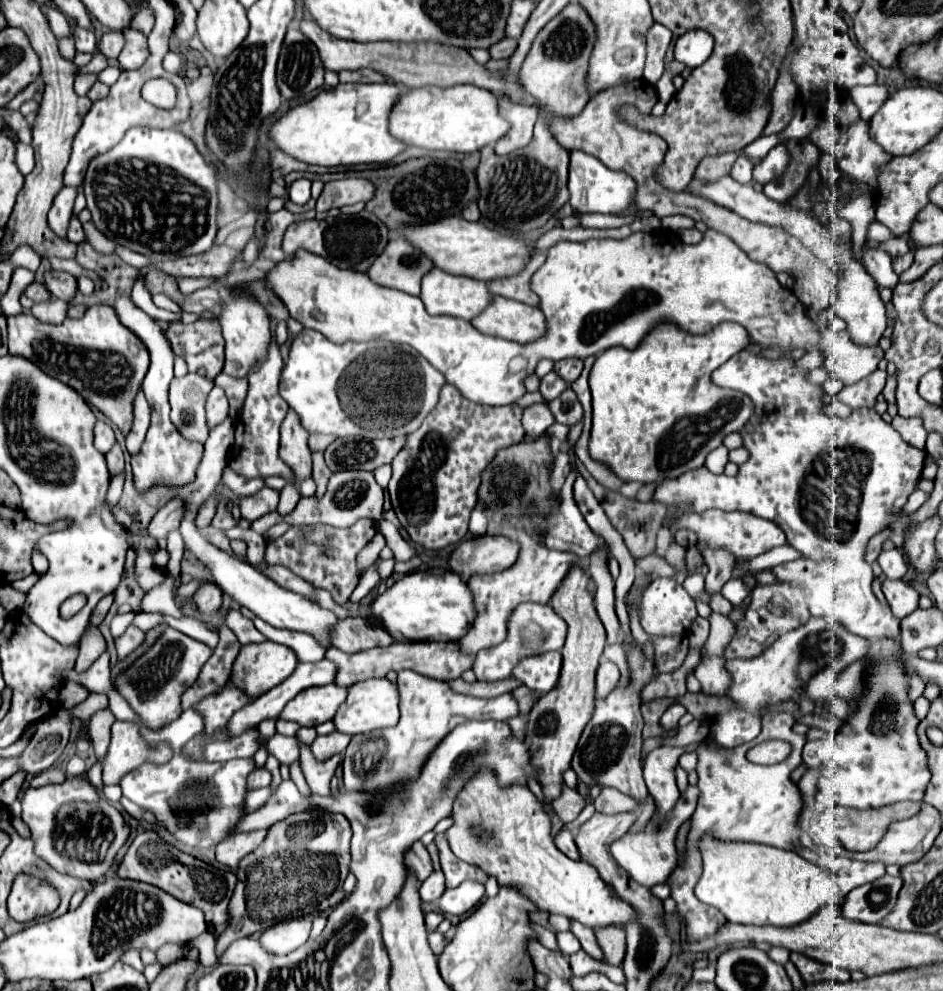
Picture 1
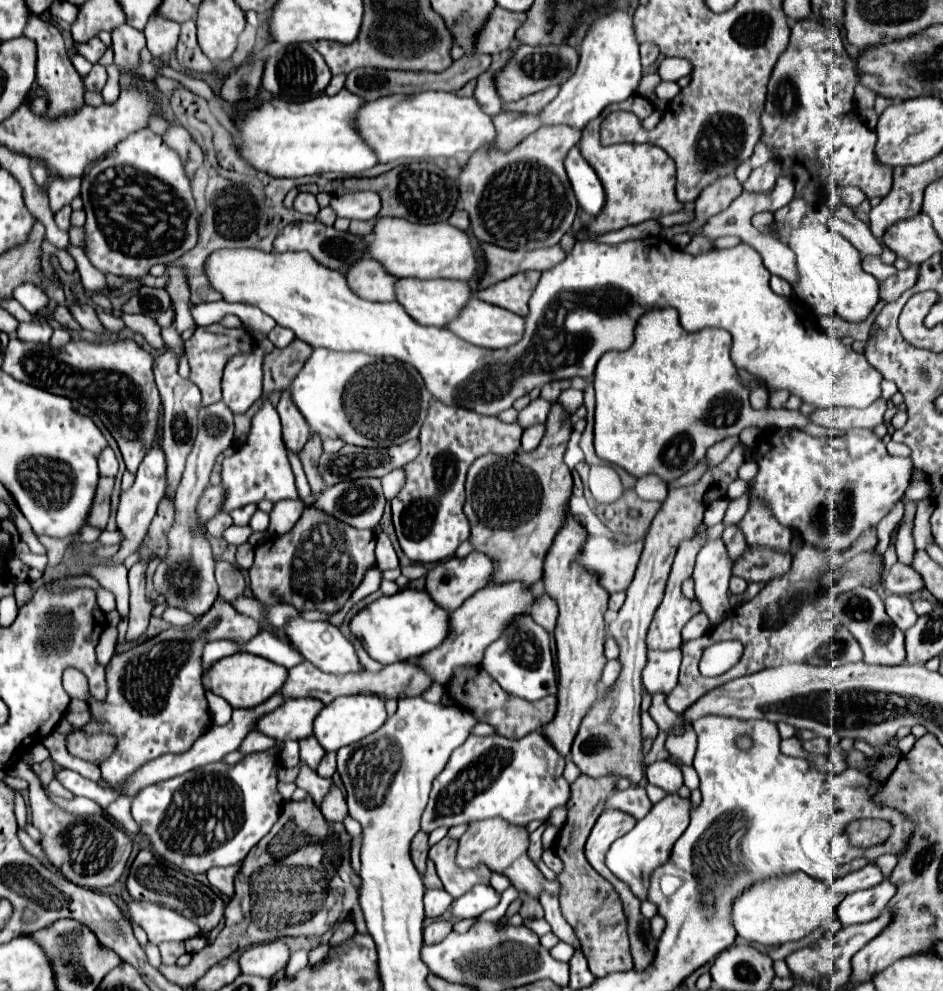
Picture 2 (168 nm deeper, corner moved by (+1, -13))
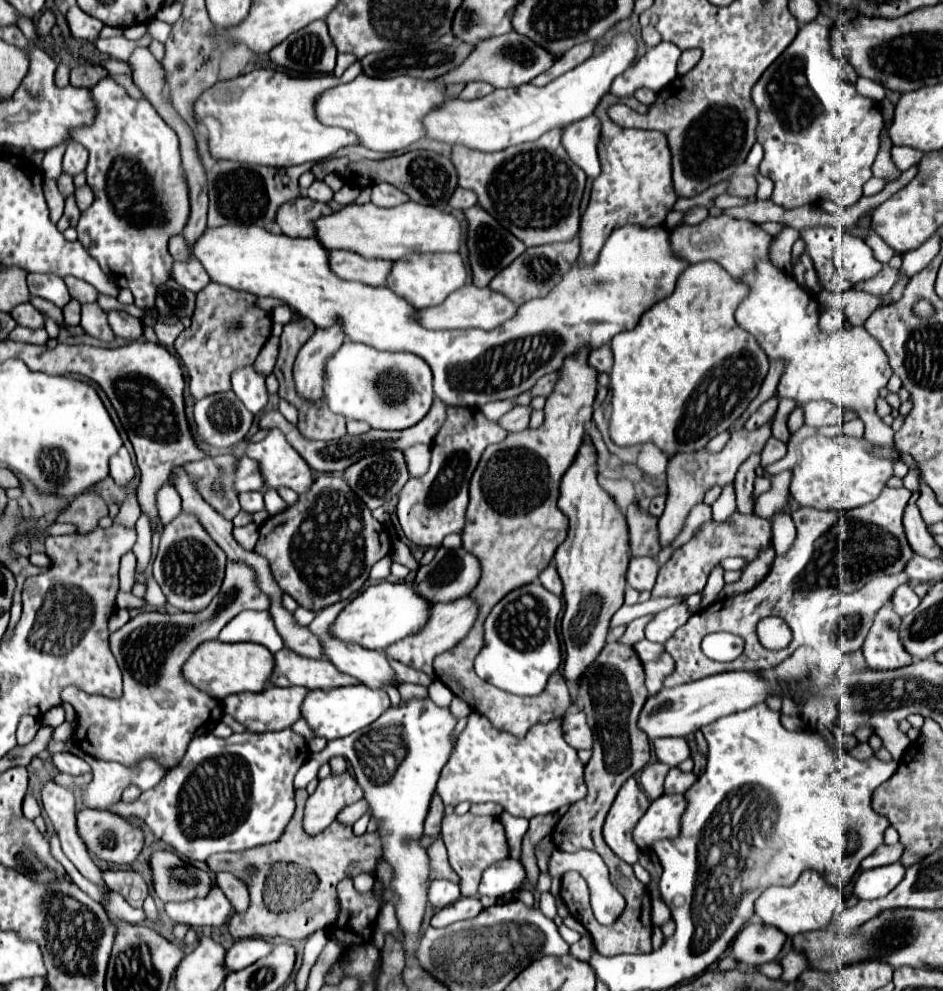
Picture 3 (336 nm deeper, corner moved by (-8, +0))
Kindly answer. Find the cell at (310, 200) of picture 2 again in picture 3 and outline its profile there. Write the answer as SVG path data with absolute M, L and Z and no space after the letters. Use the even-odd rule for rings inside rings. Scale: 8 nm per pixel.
M313 181L313 185L309 187L309 197L313 201L321 201L321 203L329 203L333 199L333 191L327 183L323 181Z

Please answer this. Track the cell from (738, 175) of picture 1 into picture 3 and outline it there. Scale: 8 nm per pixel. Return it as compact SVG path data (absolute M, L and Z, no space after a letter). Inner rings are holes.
M815 21L803 25L795 41L767 67L761 79L753 85L753 103L759 111L757 125L757 143L763 145L765 157L759 165L759 173L769 177L775 183L771 201L783 209L795 209L803 205L803 181L801 179L801 161L803 161L803 131L809 155L809 167L805 167L805 205L821 205L825 199L833 199L841 207L853 205L861 197L861 187L871 179L871 165L879 151L879 133L883 129L883 115L879 103L861 97L855 83L857 73L847 61L837 60L831 55L829 45L829 27Z

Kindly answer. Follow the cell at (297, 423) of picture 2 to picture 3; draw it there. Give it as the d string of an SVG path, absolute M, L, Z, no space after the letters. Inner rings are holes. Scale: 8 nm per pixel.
M327 327L317 329L311 339L301 347L293 367L293 377L297 393L303 399L321 399L325 381L325 359L329 359L329 355L335 355L343 341L345 333L341 331L341 327Z

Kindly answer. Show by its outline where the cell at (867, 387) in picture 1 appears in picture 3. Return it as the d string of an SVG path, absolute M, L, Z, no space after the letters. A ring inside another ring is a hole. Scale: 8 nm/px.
M811 401L811 403L805 403L801 409L803 409L805 425L815 427L815 429L857 417L855 411L847 411L847 409L841 409L833 403L825 403L825 401Z

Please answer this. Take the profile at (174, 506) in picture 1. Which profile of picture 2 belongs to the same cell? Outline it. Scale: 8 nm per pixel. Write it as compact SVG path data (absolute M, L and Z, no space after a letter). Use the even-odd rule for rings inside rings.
M210 486L210 488L206 488L204 496L198 500L198 506L196 506L198 520L200 520L200 522L208 522L212 516L216 516L218 510L220 510L222 498L224 498L224 490L222 490L220 486Z

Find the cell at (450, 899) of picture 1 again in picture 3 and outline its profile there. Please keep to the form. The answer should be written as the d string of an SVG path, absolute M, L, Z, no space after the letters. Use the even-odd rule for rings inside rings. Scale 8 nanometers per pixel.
M507 857L501 863L493 863L485 869L479 895L491 895L491 897L503 897L509 893L519 891L521 883L525 879L525 869L519 859Z

